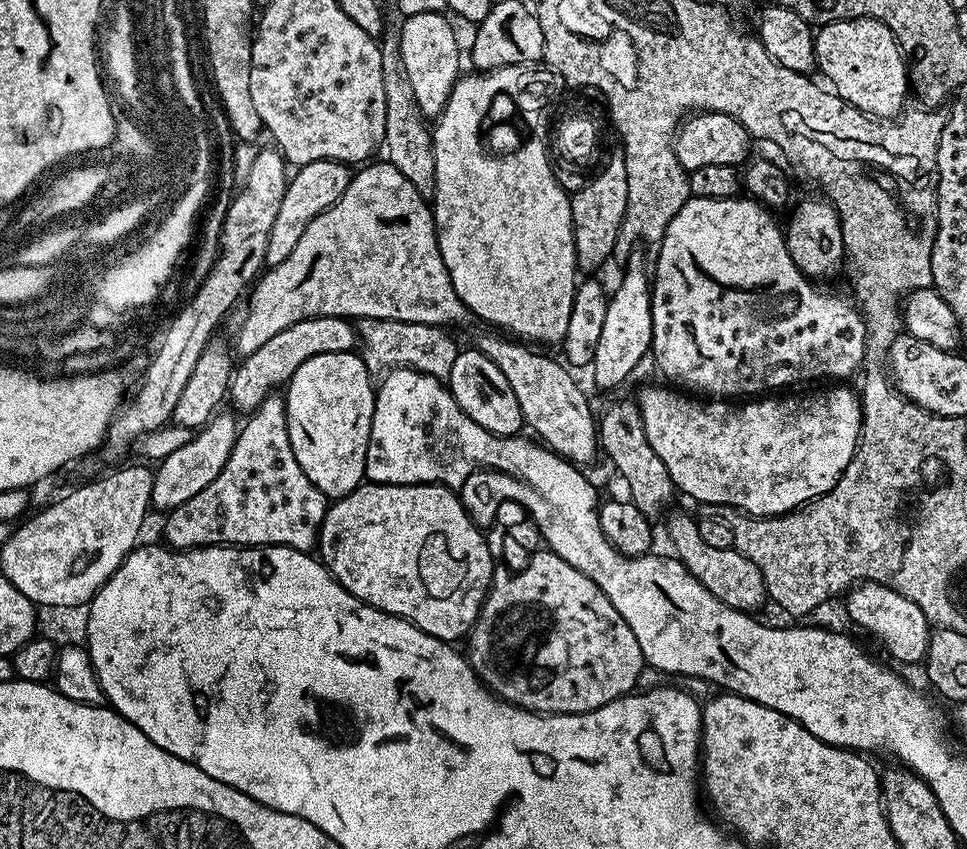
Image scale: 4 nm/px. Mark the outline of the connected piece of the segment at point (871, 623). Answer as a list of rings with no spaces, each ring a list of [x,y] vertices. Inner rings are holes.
[[[861,582],[847,593],[848,616],[860,628],[865,628],[872,636],[877,636],[884,643],[884,648],[896,660],[904,664],[916,664],[928,655],[928,637],[930,625],[926,614],[910,602],[910,598],[902,598],[890,586],[875,582]]]

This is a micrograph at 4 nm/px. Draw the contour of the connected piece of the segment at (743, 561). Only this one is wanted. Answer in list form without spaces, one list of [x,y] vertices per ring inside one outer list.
[[[676,512],[669,518],[668,540],[672,543],[671,551],[676,559],[684,563],[690,575],[698,578],[698,582],[702,582],[702,586],[706,586],[706,590],[710,590],[710,594],[718,598],[718,602],[726,602],[726,606],[749,614],[755,613],[755,608],[766,604],[768,591],[764,585],[762,570],[758,570],[758,566],[754,566],[750,558],[746,558],[733,547],[717,550],[707,544],[702,539],[702,534],[698,534],[697,521],[691,520],[686,513]]]

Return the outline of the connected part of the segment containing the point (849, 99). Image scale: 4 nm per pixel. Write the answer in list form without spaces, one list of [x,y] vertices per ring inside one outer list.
[[[861,18],[858,20],[835,20],[833,24],[823,25],[815,33],[816,68],[829,80],[831,91],[845,102],[854,105],[859,112],[865,112],[878,120],[891,120],[899,117],[904,108],[904,99],[910,96],[908,64],[900,44],[894,34],[881,20]]]

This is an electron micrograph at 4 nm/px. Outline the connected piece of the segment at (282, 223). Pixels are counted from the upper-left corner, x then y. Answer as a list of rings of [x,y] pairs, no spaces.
[[[319,160],[301,164],[291,173],[286,186],[286,194],[282,194],[282,206],[278,206],[274,226],[270,229],[270,238],[266,241],[264,263],[268,268],[278,266],[282,262],[286,262],[286,258],[290,258],[290,254],[294,250],[294,246],[298,246],[298,238],[302,238],[306,226],[310,226],[310,222],[314,222],[314,218],[318,218],[318,214],[322,214],[330,206],[334,206],[334,202],[338,202],[338,198],[342,198],[353,175],[353,169],[349,165],[343,164],[341,160]]]

